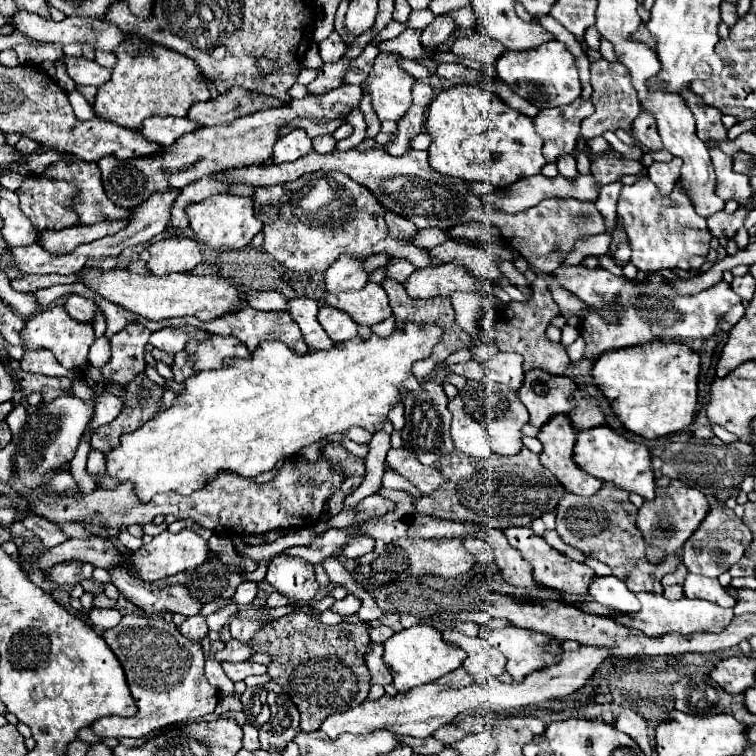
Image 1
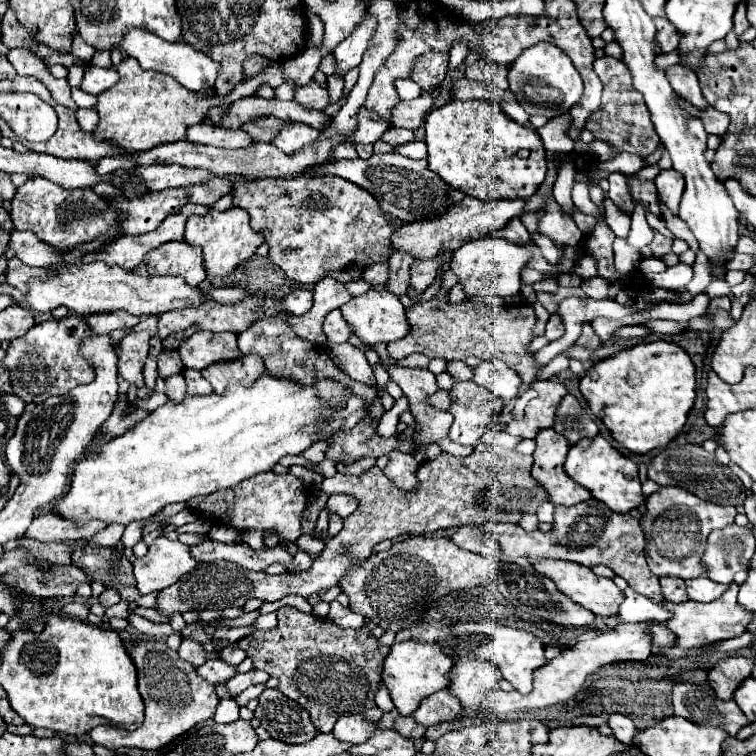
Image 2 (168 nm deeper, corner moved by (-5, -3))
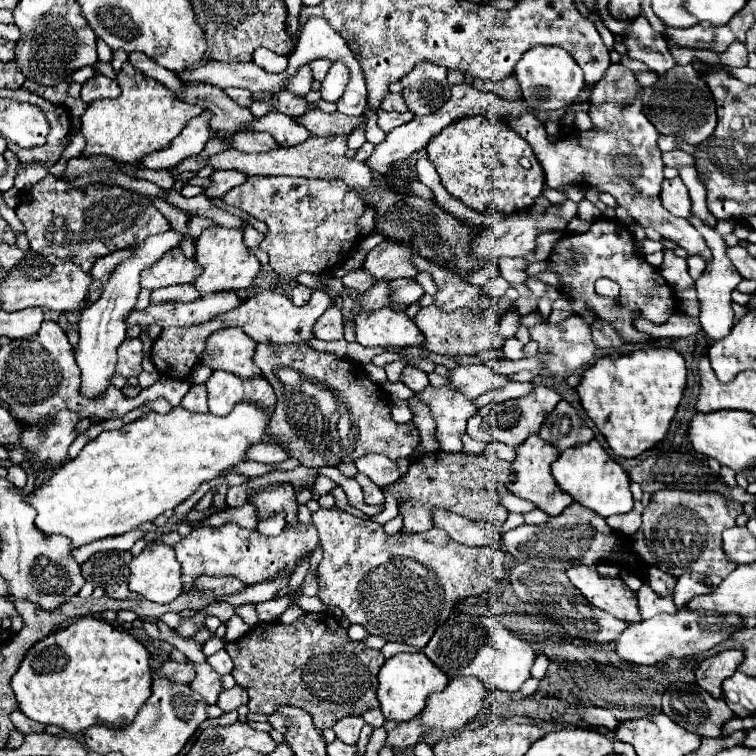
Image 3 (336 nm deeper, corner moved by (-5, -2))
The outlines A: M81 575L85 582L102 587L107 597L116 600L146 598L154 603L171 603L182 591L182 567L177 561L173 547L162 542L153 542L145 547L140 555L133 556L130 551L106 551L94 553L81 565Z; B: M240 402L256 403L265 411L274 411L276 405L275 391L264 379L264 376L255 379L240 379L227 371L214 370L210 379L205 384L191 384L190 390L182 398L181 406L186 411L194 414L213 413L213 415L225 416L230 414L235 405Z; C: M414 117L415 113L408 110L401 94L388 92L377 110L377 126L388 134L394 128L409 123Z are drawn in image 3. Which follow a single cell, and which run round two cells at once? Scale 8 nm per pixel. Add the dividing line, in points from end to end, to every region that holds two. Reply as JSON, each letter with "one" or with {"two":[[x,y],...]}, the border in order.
{"A":{"two":[[133,556],[128,563],[127,587],[139,596]]},"B":{"two":[[205,384],[206,404],[209,411]]},"C":{"two":[[379,109],[398,112],[407,110]]}}

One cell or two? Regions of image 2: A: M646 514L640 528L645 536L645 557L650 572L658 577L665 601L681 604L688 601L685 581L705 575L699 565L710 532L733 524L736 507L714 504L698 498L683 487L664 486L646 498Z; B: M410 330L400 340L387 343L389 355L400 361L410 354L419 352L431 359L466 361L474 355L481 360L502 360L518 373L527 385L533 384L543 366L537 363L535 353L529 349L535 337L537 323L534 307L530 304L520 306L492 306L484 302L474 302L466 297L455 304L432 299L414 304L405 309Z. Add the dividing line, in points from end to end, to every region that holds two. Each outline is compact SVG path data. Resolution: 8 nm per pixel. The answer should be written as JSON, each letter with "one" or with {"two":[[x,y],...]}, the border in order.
{"A":{"two":[[659,579],[664,575],[673,575],[684,581]]},"B":"one"}

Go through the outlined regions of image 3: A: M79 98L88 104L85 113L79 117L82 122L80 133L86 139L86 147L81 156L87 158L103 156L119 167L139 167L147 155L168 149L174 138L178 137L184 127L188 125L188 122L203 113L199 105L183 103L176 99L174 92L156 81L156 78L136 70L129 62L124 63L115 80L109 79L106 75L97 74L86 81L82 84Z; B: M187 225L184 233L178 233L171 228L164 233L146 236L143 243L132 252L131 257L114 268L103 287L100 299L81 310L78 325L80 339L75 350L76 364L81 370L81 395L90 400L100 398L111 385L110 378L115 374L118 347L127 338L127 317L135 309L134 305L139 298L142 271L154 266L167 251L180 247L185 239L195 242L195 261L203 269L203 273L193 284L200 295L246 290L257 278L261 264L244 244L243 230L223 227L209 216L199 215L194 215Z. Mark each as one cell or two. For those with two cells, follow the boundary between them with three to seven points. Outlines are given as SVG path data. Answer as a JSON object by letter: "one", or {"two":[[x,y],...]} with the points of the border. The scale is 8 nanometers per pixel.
{"A":{"two":[[114,80],[119,86],[120,94],[118,96],[115,98],[100,98],[88,104]]},"B":{"two":[[217,224],[208,226],[200,234],[196,242]]}}

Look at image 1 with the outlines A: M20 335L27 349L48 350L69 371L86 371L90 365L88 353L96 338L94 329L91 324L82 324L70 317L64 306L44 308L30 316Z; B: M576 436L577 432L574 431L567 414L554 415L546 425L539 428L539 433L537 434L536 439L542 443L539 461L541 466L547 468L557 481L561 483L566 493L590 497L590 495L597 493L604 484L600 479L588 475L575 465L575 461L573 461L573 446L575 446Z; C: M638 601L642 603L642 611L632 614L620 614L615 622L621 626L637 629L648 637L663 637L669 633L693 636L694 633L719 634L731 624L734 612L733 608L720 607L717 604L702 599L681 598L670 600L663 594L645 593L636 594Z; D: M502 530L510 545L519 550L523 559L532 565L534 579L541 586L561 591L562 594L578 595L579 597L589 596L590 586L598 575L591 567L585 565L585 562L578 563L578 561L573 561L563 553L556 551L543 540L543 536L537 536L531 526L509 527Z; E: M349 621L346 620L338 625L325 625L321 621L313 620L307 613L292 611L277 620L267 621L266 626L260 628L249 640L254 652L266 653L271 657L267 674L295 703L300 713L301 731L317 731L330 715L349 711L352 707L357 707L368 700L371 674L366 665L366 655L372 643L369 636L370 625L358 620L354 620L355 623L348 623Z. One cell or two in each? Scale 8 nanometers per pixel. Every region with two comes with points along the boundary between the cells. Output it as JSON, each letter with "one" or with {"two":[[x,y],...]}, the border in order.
{"A":"one","B":"one","C":"one","D":"one","E":"one"}

